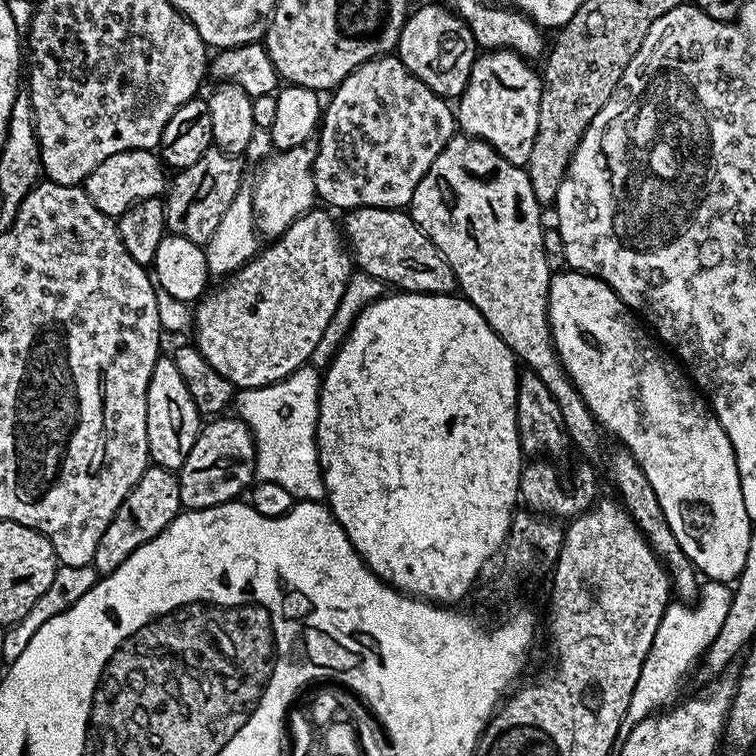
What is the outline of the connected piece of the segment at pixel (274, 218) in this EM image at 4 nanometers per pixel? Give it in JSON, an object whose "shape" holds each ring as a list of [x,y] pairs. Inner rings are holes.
{"shape":[[[311,139],[302,146],[294,146],[285,152],[277,151],[264,164],[260,177],[254,181],[252,189],[253,210],[256,218],[256,230],[261,237],[275,238],[292,225],[302,214],[317,207],[316,183],[312,173],[312,164],[316,160],[317,141]]]}

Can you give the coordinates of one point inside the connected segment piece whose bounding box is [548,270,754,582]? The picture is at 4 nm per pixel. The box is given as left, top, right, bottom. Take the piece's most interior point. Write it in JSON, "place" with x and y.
{"place":[635,393]}

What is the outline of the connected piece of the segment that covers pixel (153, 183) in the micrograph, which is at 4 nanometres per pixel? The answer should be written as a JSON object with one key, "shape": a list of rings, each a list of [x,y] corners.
{"shape":[[[153,149],[126,150],[122,154],[110,154],[106,162],[94,166],[82,185],[84,193],[102,210],[102,214],[118,218],[138,201],[155,196],[163,197],[170,184],[170,172]]]}

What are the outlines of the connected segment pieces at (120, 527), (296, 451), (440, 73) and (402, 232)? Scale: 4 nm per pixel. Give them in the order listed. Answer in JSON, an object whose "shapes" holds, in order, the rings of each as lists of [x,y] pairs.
{"shapes":[[[[149,466],[130,494],[126,494],[122,506],[118,506],[110,526],[106,526],[106,534],[98,538],[98,550],[94,550],[92,567],[100,574],[118,570],[118,566],[122,566],[122,562],[126,562],[126,558],[138,550],[138,546],[153,540],[181,511],[179,475],[170,468]]],[[[305,366],[291,372],[285,380],[264,388],[241,388],[234,396],[235,415],[247,424],[256,443],[256,476],[266,482],[278,482],[278,486],[290,490],[296,502],[320,502],[326,496],[316,449],[321,379],[317,369]]],[[[428,4],[409,15],[408,21],[402,26],[402,34],[398,45],[398,55],[402,63],[434,94],[445,98],[459,98],[466,90],[470,70],[478,55],[478,45],[472,31],[464,25],[464,21],[452,11],[451,7],[440,4]]],[[[354,208],[342,220],[342,235],[355,267],[406,292],[452,294],[457,291],[456,275],[446,258],[426,238],[407,211],[399,208]]]]}

